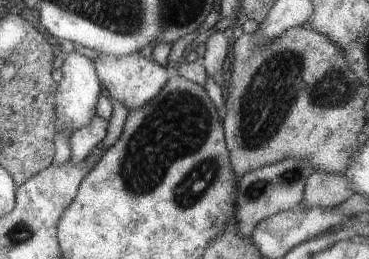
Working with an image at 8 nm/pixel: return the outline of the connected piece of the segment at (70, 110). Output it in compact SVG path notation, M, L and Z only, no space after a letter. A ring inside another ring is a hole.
M74 49L68 54L63 54L61 66L63 77L59 90L56 91L56 130L68 129L72 134L81 127L90 123L96 115L96 102L103 89L98 78L95 62L84 54Z

